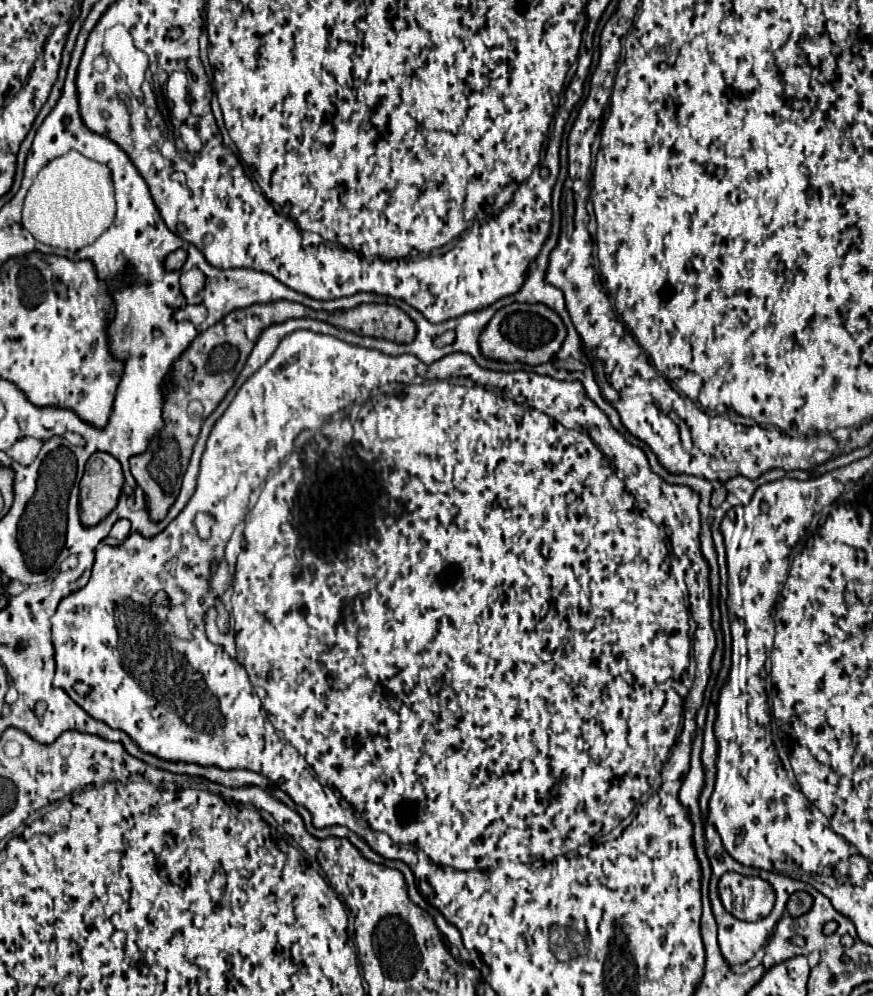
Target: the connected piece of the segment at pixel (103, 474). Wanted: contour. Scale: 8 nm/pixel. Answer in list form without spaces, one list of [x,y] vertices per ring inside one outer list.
[[[94,452],[88,458],[80,480],[80,520],[84,526],[94,526],[106,518],[118,504],[124,486],[120,462],[108,452]]]

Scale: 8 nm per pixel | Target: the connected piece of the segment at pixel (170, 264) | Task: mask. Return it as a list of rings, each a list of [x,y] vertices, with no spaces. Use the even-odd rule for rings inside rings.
[[[180,248],[180,250],[176,250],[176,252],[172,252],[172,254],[168,254],[166,258],[164,258],[164,268],[168,270],[168,272],[176,272],[176,270],[180,270],[182,268],[182,264],[186,262],[186,252]]]

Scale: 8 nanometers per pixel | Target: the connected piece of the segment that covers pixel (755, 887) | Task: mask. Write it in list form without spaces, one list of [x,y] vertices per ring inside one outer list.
[[[726,872],[722,878],[720,878],[720,882],[718,882],[718,894],[720,894],[720,898],[722,898],[722,904],[724,904],[724,908],[728,906],[724,900],[726,898],[738,898],[738,914],[732,914],[732,916],[736,916],[738,920],[742,920],[742,912],[754,912],[754,918],[764,918],[764,916],[768,916],[770,914],[770,910],[772,910],[772,906],[774,906],[774,890],[772,890],[772,886],[768,884],[768,882],[764,882],[762,878],[752,878],[752,876],[742,876],[742,874],[738,874],[738,872]]]

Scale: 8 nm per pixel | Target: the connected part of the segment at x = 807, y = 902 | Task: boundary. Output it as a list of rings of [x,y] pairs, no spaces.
[[[794,892],[786,904],[790,916],[802,916],[812,908],[812,896],[806,892]]]

